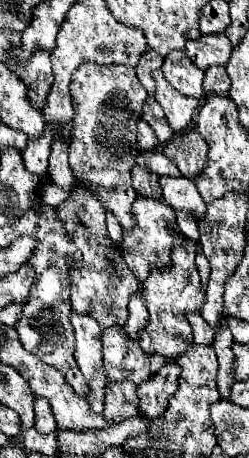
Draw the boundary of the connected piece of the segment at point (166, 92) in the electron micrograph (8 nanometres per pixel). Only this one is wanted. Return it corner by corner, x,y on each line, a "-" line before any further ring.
159,69
153,73
153,79
157,83
155,99
163,107
165,115
167,115
167,121
169,121
169,127
175,133
187,131
189,125
193,123
199,101
191,99
191,97
183,97
181,93
175,93
175,89
171,89
171,85
167,85
167,81
165,81
165,77

